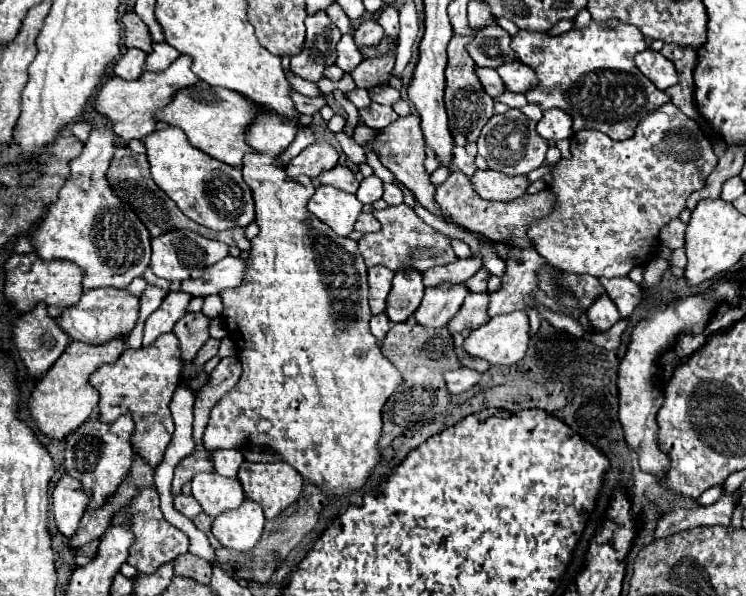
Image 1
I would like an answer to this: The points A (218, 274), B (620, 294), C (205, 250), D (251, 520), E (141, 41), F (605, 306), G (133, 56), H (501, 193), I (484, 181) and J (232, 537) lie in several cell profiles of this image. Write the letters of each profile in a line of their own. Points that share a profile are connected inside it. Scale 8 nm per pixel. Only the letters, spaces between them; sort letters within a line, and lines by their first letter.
A
B
C
D J
E
F
G
H I

